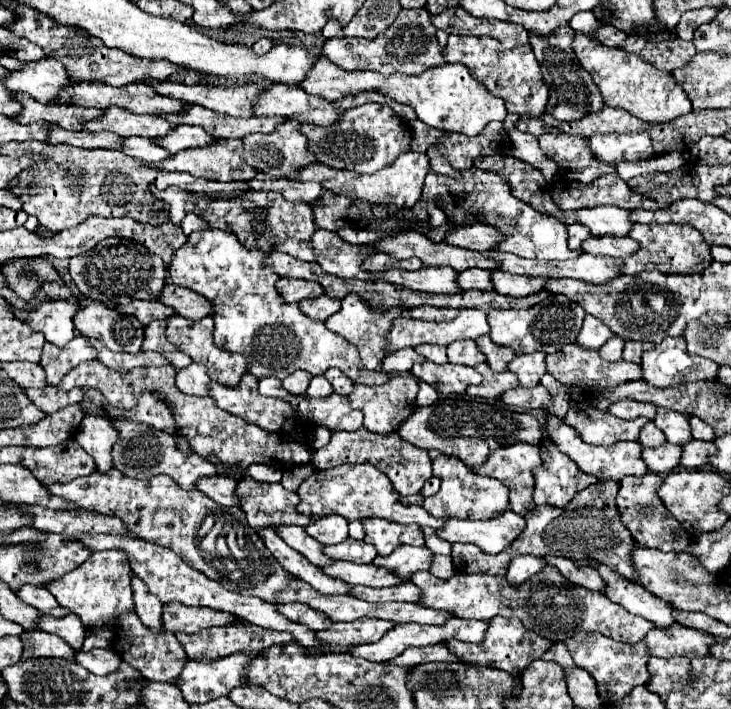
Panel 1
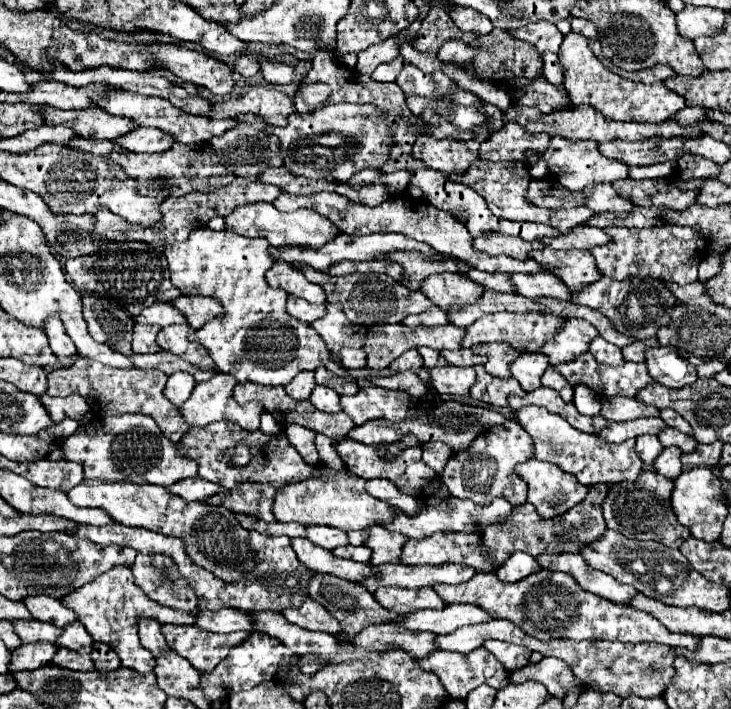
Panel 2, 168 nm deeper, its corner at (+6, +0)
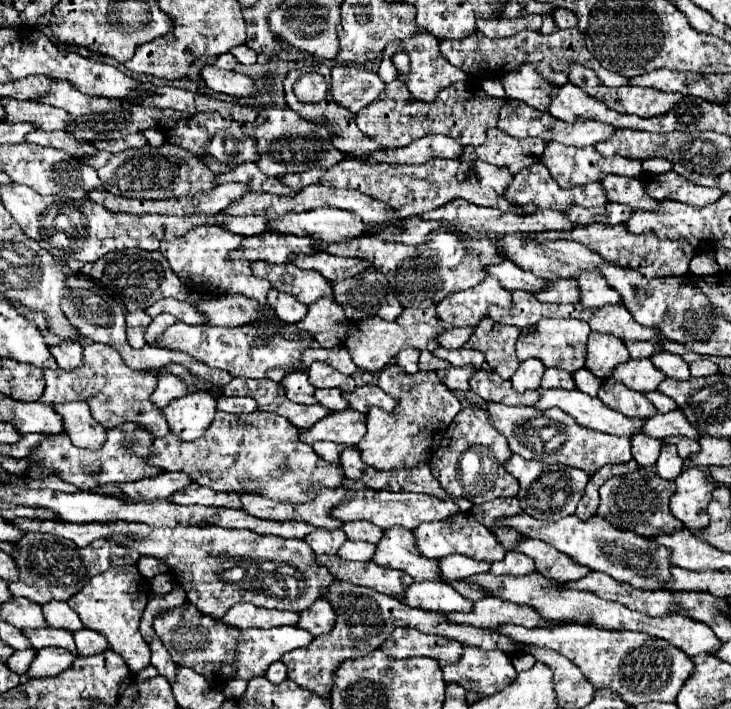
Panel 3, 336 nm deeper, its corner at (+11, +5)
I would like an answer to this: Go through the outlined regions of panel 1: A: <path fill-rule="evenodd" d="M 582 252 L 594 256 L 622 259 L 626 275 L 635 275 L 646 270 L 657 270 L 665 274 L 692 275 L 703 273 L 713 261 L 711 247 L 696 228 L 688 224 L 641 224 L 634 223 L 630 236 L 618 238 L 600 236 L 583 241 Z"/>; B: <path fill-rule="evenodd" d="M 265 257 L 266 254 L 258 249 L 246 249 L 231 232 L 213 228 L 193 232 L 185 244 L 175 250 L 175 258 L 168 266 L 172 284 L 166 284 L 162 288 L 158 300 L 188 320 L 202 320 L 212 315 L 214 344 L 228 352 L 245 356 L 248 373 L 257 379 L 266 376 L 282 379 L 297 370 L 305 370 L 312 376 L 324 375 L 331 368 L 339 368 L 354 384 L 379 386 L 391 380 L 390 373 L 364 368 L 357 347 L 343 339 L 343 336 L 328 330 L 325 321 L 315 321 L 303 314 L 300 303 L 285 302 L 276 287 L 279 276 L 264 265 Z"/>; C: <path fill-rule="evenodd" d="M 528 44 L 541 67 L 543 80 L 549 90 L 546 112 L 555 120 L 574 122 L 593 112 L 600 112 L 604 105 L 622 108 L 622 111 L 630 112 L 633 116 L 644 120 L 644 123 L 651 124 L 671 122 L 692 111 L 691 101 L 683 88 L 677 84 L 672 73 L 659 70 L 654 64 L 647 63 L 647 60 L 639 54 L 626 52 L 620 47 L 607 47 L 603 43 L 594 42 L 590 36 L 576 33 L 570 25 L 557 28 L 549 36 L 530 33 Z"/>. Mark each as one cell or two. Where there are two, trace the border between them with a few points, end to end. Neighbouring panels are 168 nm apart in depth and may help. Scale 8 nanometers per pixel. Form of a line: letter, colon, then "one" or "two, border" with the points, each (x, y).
A: two, border (629, 237), (636, 239), (639, 242), (639, 247), (634, 253), (622, 259)
B: two, border (172, 284), (176, 283), (179, 286), (188, 287), (202, 295), (211, 304), (212, 315)
C: two, border (576, 33), (573, 38), (574, 53), (582, 68), (598, 87), (604, 104)

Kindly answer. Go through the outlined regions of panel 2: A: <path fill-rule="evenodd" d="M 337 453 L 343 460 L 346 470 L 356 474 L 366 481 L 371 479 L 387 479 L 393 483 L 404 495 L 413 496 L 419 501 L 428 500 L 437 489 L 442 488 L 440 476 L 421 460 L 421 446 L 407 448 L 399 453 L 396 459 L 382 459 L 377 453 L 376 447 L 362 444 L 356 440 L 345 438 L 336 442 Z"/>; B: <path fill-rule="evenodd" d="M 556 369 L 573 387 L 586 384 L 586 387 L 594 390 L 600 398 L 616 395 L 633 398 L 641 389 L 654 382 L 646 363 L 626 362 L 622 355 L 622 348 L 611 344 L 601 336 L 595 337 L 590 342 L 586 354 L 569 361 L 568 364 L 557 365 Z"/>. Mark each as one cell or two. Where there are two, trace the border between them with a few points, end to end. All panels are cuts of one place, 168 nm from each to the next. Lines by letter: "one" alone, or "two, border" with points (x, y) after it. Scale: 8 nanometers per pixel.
A: one
B: two, border (587, 351), (600, 363), (606, 365), (621, 365), (625, 363)

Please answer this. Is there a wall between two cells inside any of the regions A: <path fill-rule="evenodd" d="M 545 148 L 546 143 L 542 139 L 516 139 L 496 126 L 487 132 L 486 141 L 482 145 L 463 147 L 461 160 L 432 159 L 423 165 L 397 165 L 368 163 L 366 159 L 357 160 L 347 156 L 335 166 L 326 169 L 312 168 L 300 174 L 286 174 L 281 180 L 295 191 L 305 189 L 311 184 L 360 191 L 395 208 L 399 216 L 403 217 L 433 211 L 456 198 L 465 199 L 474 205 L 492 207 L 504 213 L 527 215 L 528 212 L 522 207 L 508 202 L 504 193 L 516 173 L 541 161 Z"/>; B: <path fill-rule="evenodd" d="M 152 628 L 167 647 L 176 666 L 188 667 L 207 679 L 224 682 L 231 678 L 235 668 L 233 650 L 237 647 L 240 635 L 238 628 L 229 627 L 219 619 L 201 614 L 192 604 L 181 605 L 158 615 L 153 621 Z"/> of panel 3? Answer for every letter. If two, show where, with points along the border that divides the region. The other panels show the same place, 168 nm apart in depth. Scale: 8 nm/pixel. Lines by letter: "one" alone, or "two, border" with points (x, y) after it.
A: two, border (461, 160), (470, 161), (478, 159), (497, 166), (503, 165), (513, 175)
B: one

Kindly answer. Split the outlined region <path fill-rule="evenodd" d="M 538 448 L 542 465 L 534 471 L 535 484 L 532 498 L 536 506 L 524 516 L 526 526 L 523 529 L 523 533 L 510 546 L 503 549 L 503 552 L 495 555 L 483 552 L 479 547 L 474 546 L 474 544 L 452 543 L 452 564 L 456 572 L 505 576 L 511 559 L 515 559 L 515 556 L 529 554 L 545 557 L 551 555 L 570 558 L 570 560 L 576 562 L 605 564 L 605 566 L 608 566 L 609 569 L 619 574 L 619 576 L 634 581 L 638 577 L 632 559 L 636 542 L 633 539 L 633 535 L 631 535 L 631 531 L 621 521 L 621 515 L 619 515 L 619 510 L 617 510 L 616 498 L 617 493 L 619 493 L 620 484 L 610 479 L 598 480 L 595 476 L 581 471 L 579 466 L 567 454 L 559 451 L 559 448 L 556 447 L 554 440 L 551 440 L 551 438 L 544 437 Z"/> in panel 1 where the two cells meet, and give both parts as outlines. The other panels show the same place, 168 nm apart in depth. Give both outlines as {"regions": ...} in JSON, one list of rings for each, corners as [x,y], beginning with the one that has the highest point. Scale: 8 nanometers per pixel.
{"regions":[[[[543,438],[541,444],[538,445],[542,465],[534,471],[535,484],[532,495],[535,505],[551,505],[558,508],[564,508],[571,503],[571,499],[577,492],[583,491],[584,488],[598,481],[595,476],[586,474],[579,469],[579,466],[567,456],[567,454],[559,451],[554,440],[551,438]]],[[[610,479],[598,480],[596,484],[592,484],[584,488],[583,491],[577,492],[571,503],[564,508],[558,508],[551,505],[536,505],[533,510],[529,511],[524,516],[526,526],[523,533],[515,539],[510,546],[503,549],[499,554],[489,555],[483,552],[474,544],[460,544],[452,543],[452,564],[456,572],[459,573],[483,573],[492,574],[494,576],[505,576],[511,559],[515,556],[529,554],[537,557],[545,557],[548,555],[570,558],[576,562],[593,562],[593,564],[600,563],[608,566],[609,569],[619,574],[619,576],[634,581],[638,577],[637,570],[635,570],[632,553],[635,547],[635,539],[631,535],[631,531],[627,529],[625,524],[621,521],[621,515],[617,510],[616,498],[619,493],[620,484]]]]}

